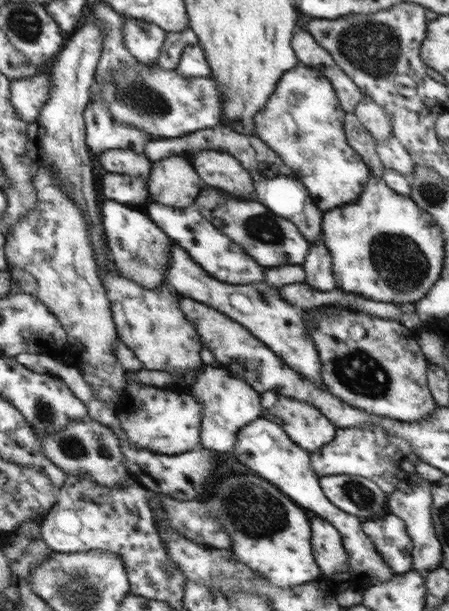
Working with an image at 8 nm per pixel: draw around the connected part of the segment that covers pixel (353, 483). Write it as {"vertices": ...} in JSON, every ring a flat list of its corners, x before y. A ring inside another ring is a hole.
{"vertices":[[322,475,318,478,318,485,323,496,345,513,375,519,387,512,386,493,370,479,348,475]]}

